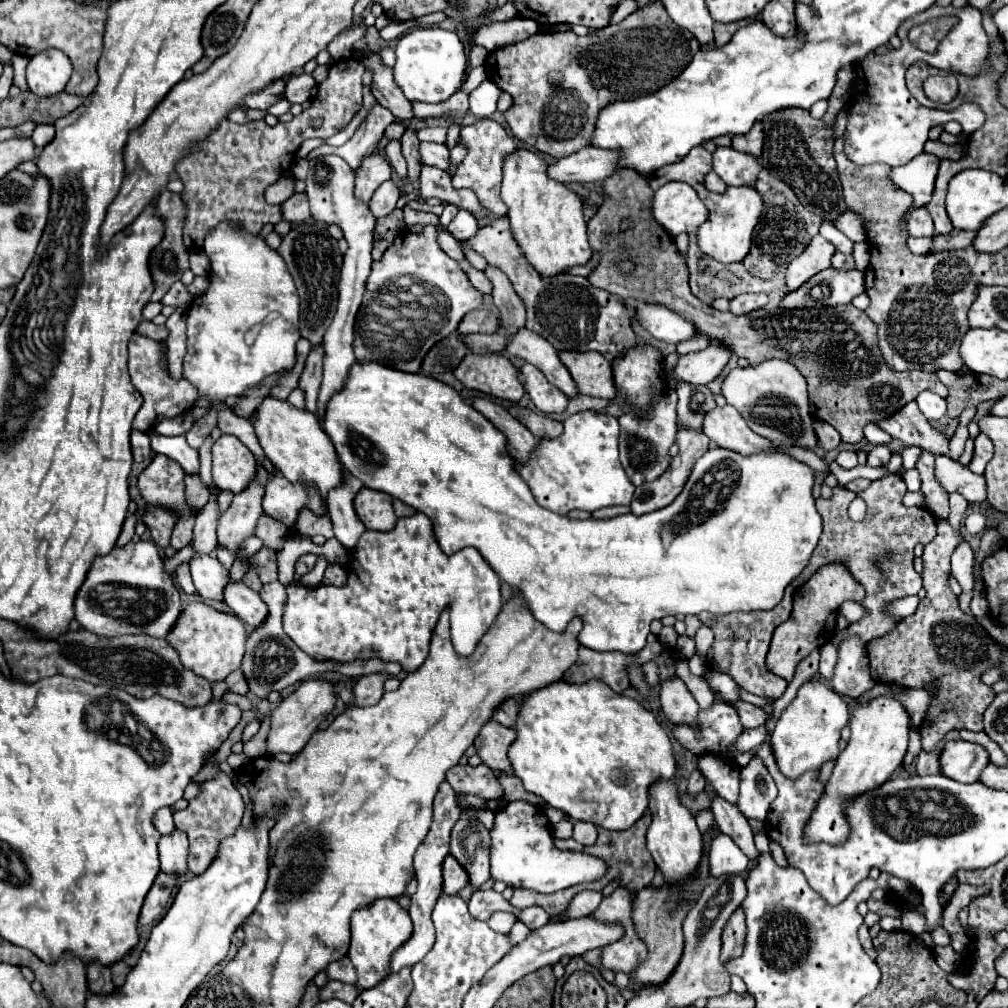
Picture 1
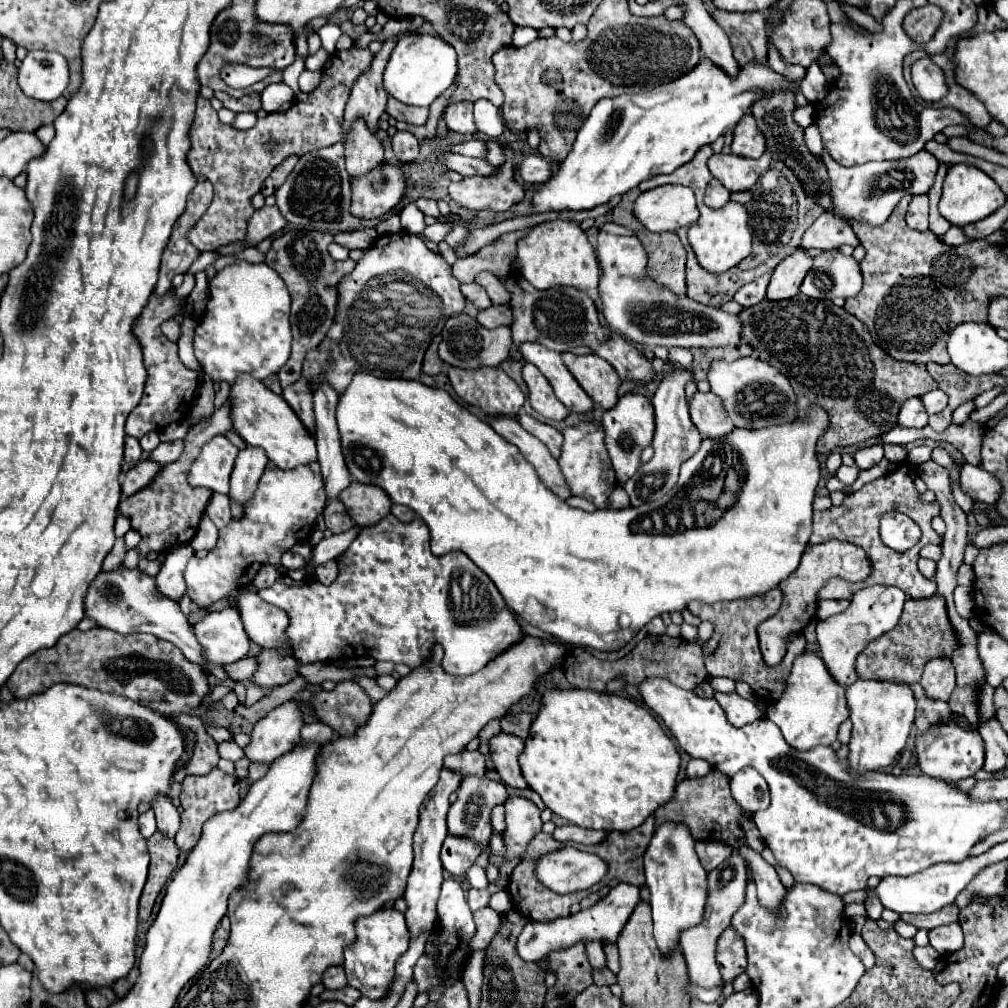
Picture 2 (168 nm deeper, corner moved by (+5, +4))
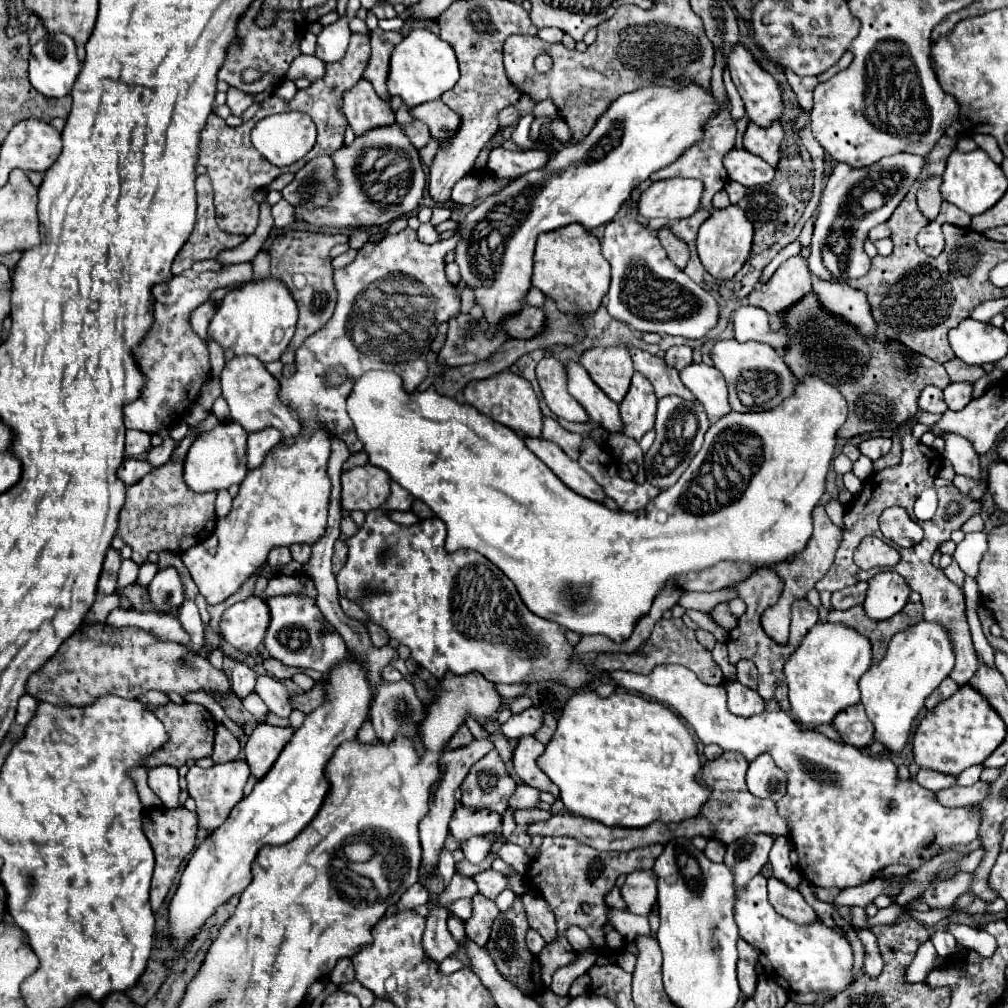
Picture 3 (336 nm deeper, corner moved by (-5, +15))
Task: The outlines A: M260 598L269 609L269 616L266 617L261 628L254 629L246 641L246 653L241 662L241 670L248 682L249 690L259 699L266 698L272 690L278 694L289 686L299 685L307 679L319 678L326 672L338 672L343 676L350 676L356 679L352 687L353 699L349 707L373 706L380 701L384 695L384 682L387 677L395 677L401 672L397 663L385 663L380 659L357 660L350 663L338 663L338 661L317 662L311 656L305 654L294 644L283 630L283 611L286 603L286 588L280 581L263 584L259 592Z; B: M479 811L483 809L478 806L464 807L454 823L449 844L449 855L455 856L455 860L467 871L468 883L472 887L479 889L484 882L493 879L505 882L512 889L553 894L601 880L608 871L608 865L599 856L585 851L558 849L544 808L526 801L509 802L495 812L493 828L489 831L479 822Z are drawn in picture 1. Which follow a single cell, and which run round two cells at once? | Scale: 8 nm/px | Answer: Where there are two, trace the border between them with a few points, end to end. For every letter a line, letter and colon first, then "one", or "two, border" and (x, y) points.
A: two, border (387, 676), (382, 672), (370, 672), (355, 678)
B: two, border (489, 831), (489, 874), (491, 878)

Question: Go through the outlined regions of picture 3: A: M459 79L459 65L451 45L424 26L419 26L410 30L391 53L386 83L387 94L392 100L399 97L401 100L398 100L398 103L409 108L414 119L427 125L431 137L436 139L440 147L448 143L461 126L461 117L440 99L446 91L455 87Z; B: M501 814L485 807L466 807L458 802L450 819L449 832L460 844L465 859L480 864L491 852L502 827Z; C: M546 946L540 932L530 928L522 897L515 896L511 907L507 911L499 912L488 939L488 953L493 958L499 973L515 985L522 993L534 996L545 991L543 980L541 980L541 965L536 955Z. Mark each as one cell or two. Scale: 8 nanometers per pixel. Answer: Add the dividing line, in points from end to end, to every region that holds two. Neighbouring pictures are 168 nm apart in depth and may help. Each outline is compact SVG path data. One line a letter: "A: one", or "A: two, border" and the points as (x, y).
A: two, border (439, 99), (428, 100), (409, 109)
B: two, border (498, 833), (470, 836), (460, 844)
C: two, border (529, 927), (526, 931), (524, 942), (526, 947), (535, 956)

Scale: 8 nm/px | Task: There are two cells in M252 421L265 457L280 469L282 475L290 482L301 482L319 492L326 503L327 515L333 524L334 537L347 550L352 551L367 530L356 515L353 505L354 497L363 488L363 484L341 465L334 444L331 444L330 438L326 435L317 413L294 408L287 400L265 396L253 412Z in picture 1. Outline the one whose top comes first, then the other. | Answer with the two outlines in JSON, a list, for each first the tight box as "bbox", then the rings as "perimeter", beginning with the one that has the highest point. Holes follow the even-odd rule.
[{"bbox":[253,396,342,499],"perimeter":[[[265,396],[256,411],[253,412],[253,426],[265,457],[280,469],[290,482],[301,482],[314,487],[327,499],[328,492],[342,482],[341,462],[336,455],[334,444],[326,435],[317,413],[294,408],[287,400]]]},{"bbox":[325,468,367,551],"perimeter":[[[342,468],[341,484],[337,488],[332,488],[325,500],[327,515],[333,524],[334,537],[349,551],[352,551],[367,530],[356,515],[353,505],[354,497],[361,488],[363,488],[362,482],[355,479],[346,468]]]}]

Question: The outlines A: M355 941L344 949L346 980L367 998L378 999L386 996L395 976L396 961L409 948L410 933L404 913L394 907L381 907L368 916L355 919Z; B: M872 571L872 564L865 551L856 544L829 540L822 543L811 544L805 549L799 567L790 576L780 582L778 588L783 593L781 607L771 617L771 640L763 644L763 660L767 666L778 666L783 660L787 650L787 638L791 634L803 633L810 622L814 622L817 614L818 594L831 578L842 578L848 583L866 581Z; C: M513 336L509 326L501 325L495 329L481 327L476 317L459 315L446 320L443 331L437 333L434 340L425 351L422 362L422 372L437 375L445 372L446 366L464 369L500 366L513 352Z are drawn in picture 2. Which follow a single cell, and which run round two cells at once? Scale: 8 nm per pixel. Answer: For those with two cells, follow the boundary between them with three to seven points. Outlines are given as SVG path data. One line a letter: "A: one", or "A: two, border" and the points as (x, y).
A: one
B: one
C: two, border (438, 333), (441, 338), (437, 346), (437, 353), (445, 366)

